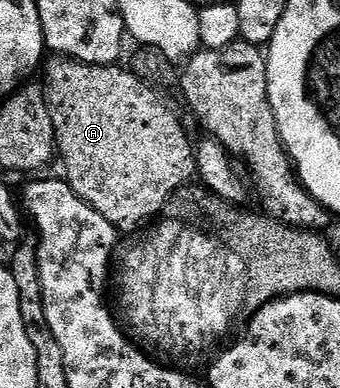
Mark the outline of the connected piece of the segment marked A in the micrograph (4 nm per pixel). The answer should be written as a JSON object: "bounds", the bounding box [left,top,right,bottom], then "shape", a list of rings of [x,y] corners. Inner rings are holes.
{"bounds":[42,55,196,231],"shape":[[[52,55],[43,62],[42,84],[56,132],[58,157],[64,160],[64,169],[68,172],[68,185],[117,231],[124,231],[136,229],[151,217],[159,218],[164,213],[164,204],[194,177],[196,150],[183,123],[156,94],[159,92],[137,77],[131,68],[120,68],[119,64],[91,65],[75,61],[73,57]]]}

